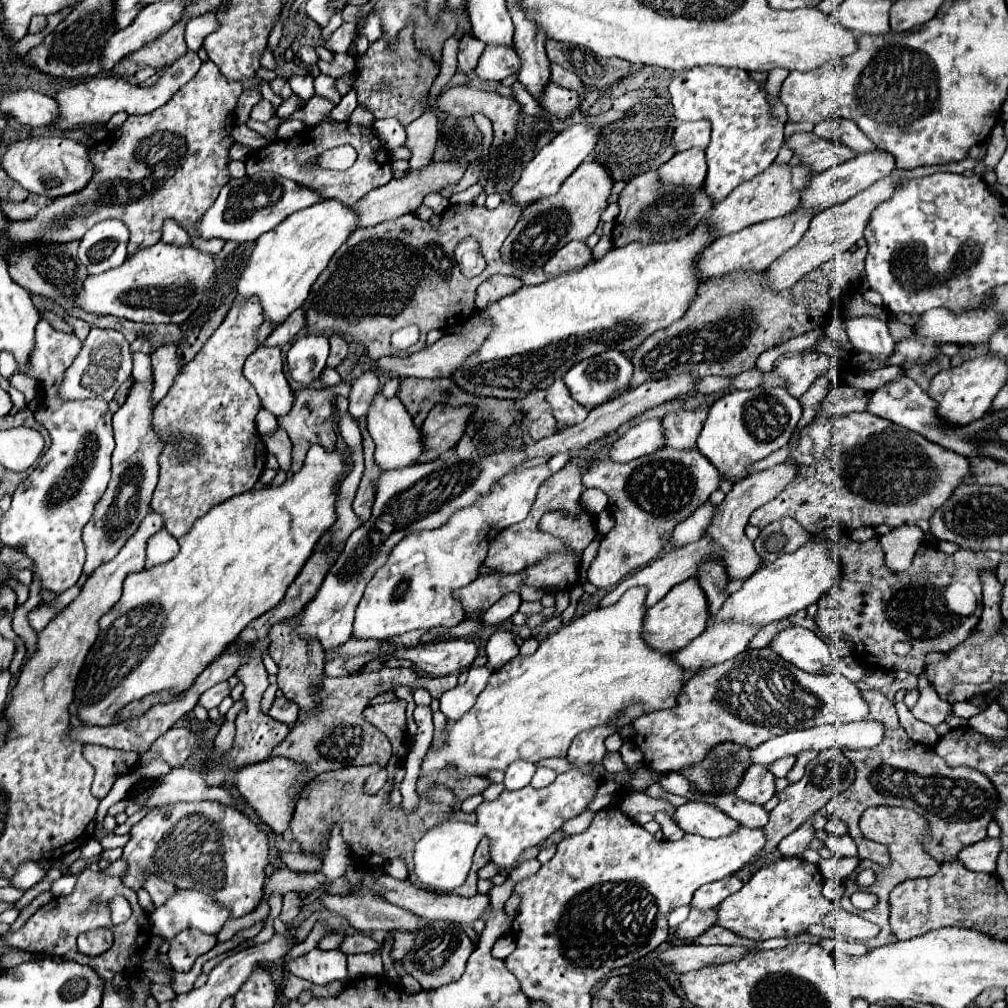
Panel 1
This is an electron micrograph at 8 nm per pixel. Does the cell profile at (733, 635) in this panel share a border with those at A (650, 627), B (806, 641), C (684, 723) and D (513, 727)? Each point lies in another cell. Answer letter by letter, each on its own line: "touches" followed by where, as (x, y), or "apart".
A: touches (691, 641)
B: apart
C: touches (721, 661)
D: touches (679, 666)

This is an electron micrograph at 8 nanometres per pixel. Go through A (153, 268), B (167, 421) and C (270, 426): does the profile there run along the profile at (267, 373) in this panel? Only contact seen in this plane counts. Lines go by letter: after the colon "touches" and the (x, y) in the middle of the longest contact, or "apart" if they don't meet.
A: apart
B: touches (248, 380)
C: touches (270, 412)

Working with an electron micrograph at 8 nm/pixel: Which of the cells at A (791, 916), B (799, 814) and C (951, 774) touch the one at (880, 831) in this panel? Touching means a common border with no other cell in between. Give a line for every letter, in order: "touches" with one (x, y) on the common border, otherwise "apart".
A: touches (863, 918)
B: apart
C: touches (877, 841)

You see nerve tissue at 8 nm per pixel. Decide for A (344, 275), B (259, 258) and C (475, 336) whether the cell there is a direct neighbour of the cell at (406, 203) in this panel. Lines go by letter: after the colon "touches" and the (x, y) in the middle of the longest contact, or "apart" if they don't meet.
A: touches (386, 221)
B: touches (357, 215)
C: apart

